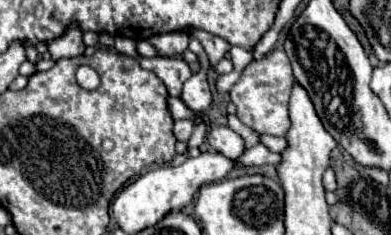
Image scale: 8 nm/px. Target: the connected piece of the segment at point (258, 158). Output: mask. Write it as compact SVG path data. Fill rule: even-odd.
M256 145L248 151L244 151L244 155L236 161L236 163L242 163L242 165L280 165L282 161L282 155L280 153L270 153L270 149L266 149L264 145Z

